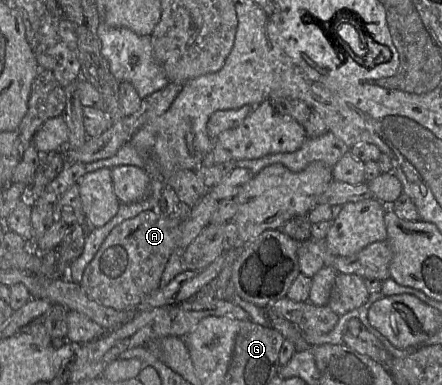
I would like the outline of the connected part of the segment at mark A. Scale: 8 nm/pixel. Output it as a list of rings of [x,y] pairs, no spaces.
[[[207,192],[191,208],[189,217],[182,222],[172,222],[158,210],[146,210],[131,219],[123,221],[113,228],[94,258],[85,268],[80,286],[90,299],[106,307],[116,310],[136,310],[147,295],[160,287],[165,266],[172,253],[183,251],[210,224],[218,202],[219,200]]]

